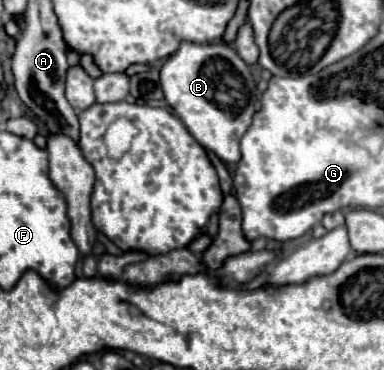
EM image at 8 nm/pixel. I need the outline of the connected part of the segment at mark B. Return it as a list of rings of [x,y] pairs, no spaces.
[[[181,42],[175,54],[161,66],[161,88],[167,104],[183,120],[191,136],[225,162],[237,162],[239,140],[247,132],[255,112],[255,82],[249,66],[227,42]]]

